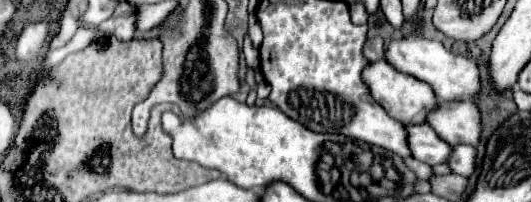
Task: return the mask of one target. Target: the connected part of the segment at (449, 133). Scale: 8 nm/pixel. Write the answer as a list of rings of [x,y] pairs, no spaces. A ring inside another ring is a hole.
[[[461,100],[459,104],[441,102],[441,106],[431,112],[427,124],[451,146],[471,144],[477,146],[483,132],[481,110],[471,100]]]

